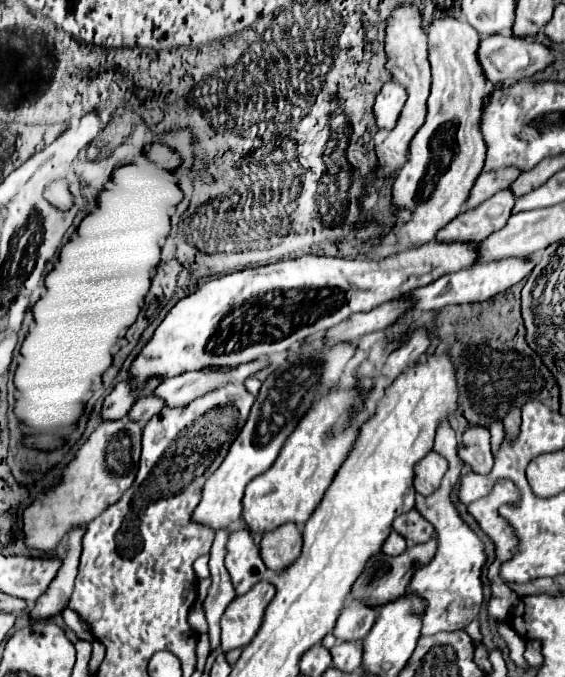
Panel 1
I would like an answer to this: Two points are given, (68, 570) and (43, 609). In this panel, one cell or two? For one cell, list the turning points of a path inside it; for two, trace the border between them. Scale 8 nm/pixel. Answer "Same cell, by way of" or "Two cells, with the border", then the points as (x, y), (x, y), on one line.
Same cell, by way of (54, 589)

